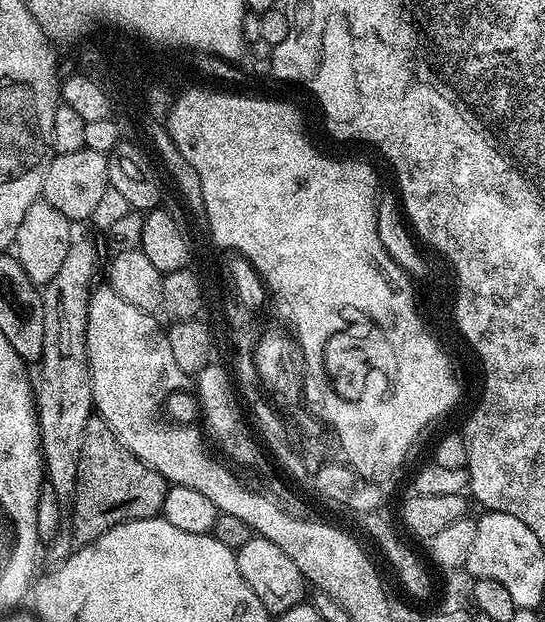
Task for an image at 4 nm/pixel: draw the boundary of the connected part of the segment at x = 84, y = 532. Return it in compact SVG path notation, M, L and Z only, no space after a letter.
M91 416L84 431L84 451L72 502L74 519L68 523L78 540L77 544L90 545L100 539L100 535L126 521L159 516L167 488L168 482L123 447L101 417Z

